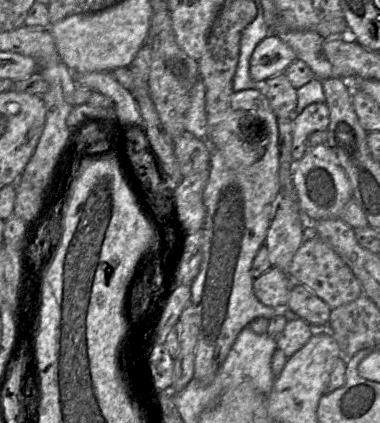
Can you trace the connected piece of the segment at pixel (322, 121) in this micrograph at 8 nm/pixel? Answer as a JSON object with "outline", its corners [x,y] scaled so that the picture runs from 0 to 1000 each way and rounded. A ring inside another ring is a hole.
{"outline":[[[824,243],[789,270],[776,270],[768,288],[766,369],[779,383],[792,378],[811,350],[805,329],[829,310],[861,310],[866,300],[866,255],[853,243]]]}

